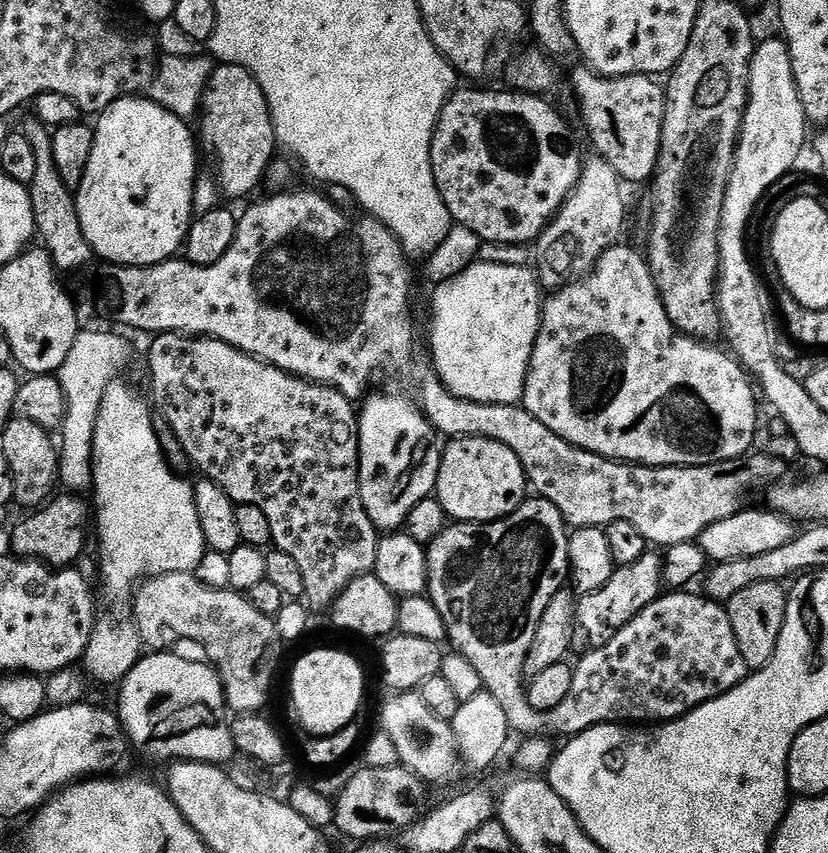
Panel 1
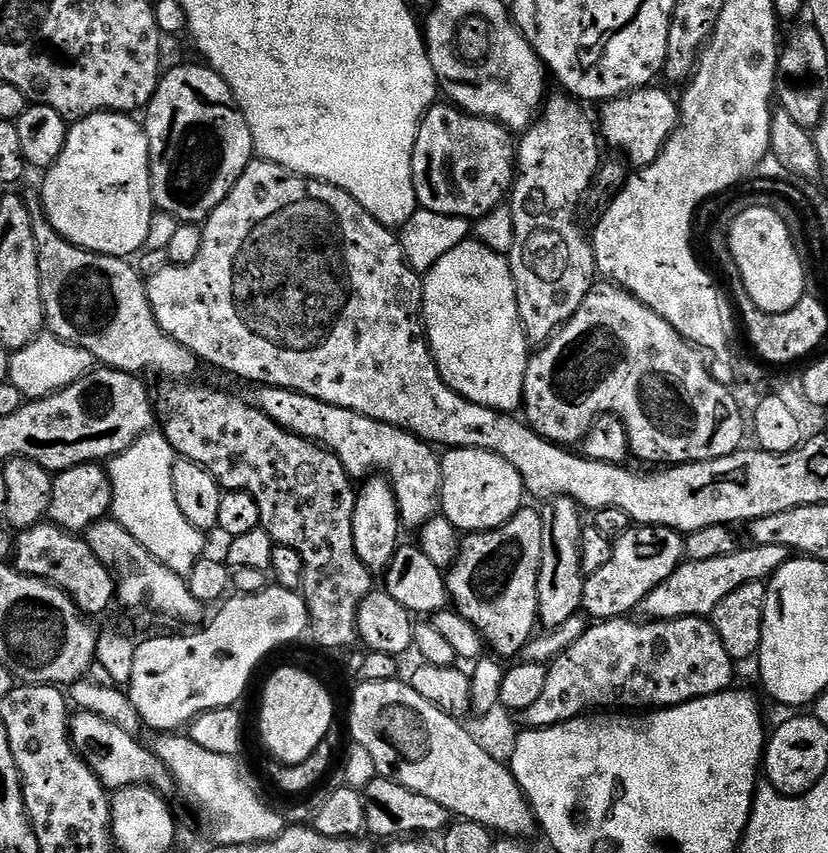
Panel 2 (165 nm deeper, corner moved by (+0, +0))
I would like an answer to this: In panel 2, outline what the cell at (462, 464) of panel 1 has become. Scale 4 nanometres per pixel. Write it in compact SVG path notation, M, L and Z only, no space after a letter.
M450 448L443 453L441 468L442 515L461 533L500 528L525 503L526 485L520 470L498 454L481 448Z

